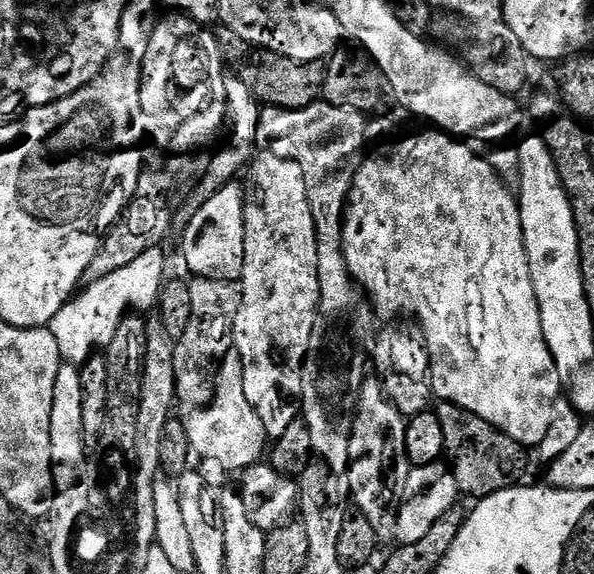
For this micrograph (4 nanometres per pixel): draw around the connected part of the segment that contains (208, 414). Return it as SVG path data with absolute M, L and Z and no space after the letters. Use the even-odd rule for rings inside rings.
M236 350L229 352L221 363L221 373L217 375L217 393L211 403L188 414L190 416L186 415L184 422L189 447L203 459L229 472L241 474L266 455L265 427L263 422L259 422L259 414L255 414L251 402L247 402L247 390L243 390L243 362Z

